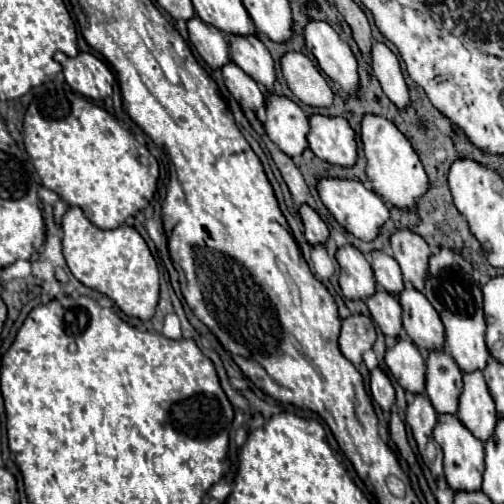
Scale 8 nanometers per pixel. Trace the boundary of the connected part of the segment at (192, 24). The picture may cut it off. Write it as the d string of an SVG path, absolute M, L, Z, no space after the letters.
M199 18L189 20L187 28L191 44L195 46L195 50L211 70L223 68L225 64L231 62L229 42L223 36L223 32L219 32L217 28L207 28L207 24L203 24L203 20Z

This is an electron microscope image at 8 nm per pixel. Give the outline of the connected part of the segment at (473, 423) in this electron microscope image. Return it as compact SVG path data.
M471 372L471 376L463 378L463 396L459 400L457 418L481 442L487 442L493 436L497 424L495 402L487 392L481 372Z

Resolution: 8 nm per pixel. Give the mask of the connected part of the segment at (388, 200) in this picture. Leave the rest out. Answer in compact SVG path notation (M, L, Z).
M371 114L363 118L361 140L363 140L365 158L367 158L367 178L371 182L371 190L385 204L397 210L405 210L405 212L415 210L417 202L429 190L429 178L423 170L419 156L411 148L409 140L395 128L395 124L391 124L389 120L383 120L381 116L371 116Z

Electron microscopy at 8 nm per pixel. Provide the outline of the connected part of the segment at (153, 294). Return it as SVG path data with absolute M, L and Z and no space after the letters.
M69 208L61 220L63 230L63 256L71 274L85 286L109 296L127 316L151 320L159 300L159 270L157 264L133 226L119 226L115 230L95 228L81 212Z

